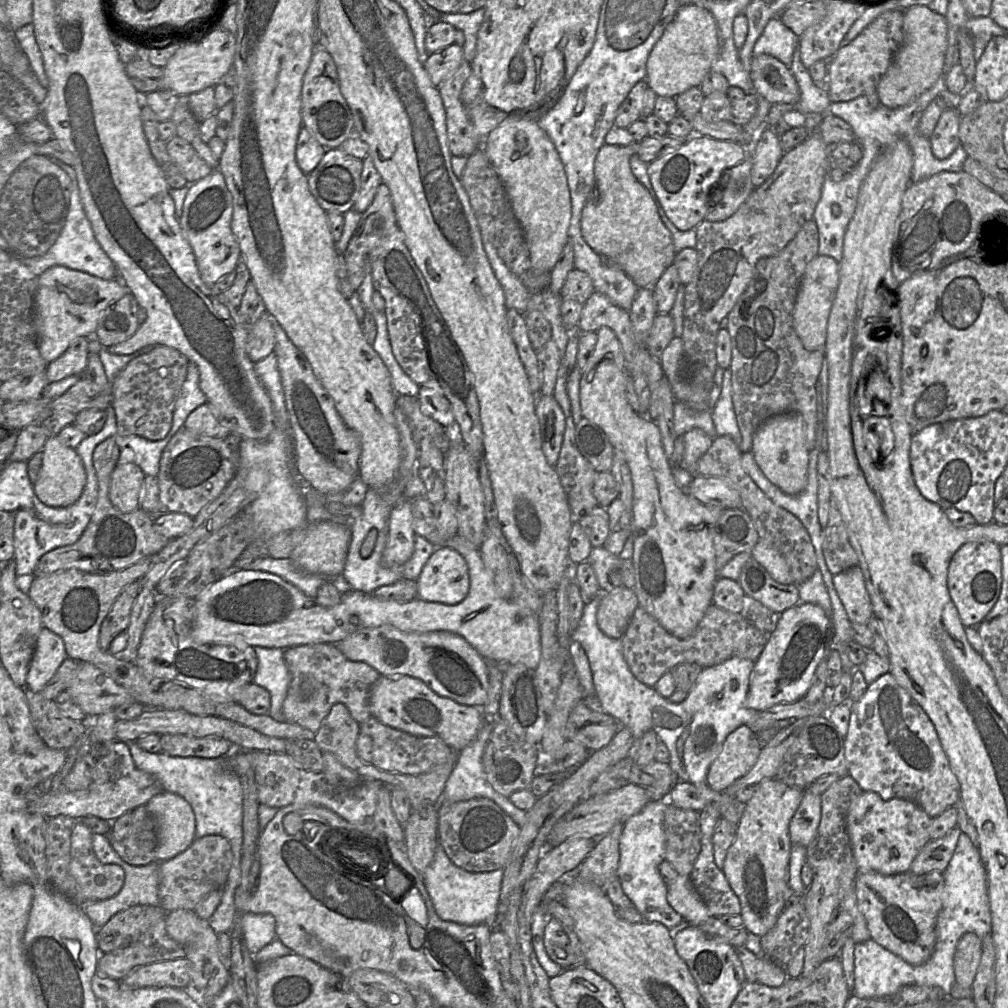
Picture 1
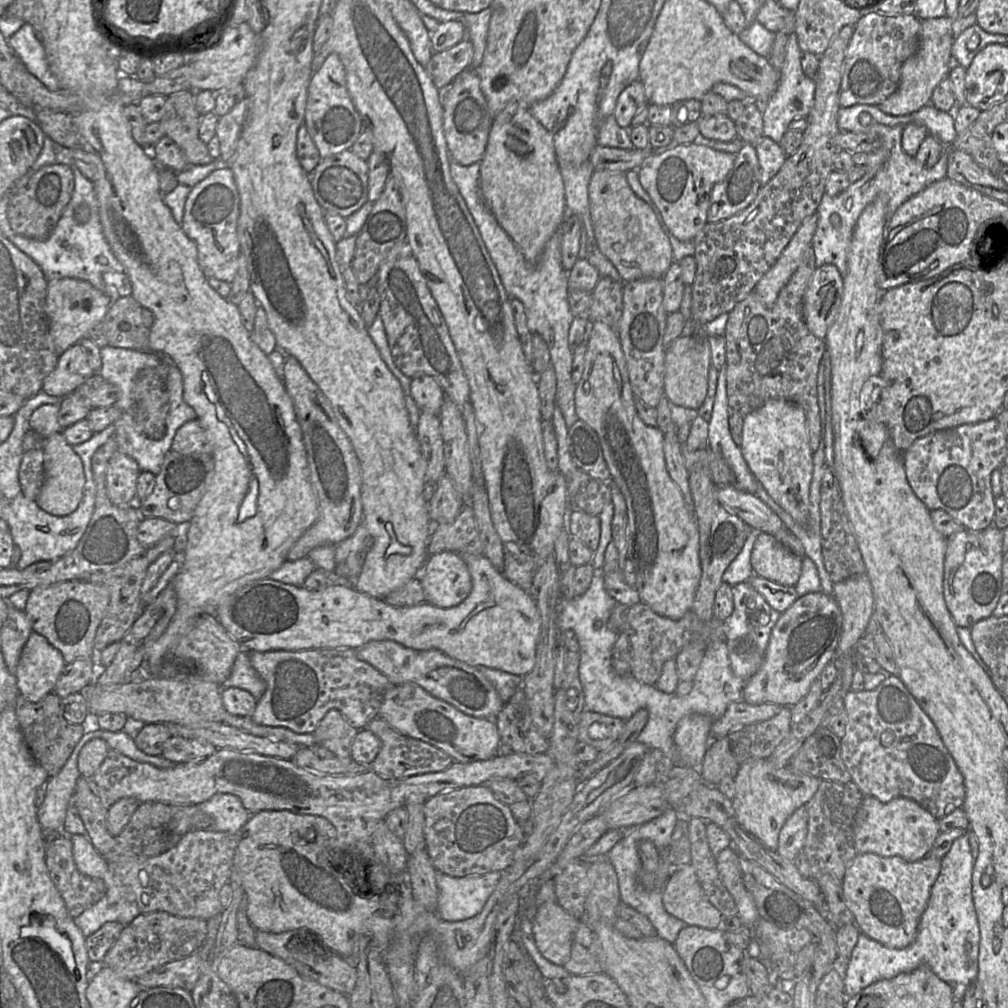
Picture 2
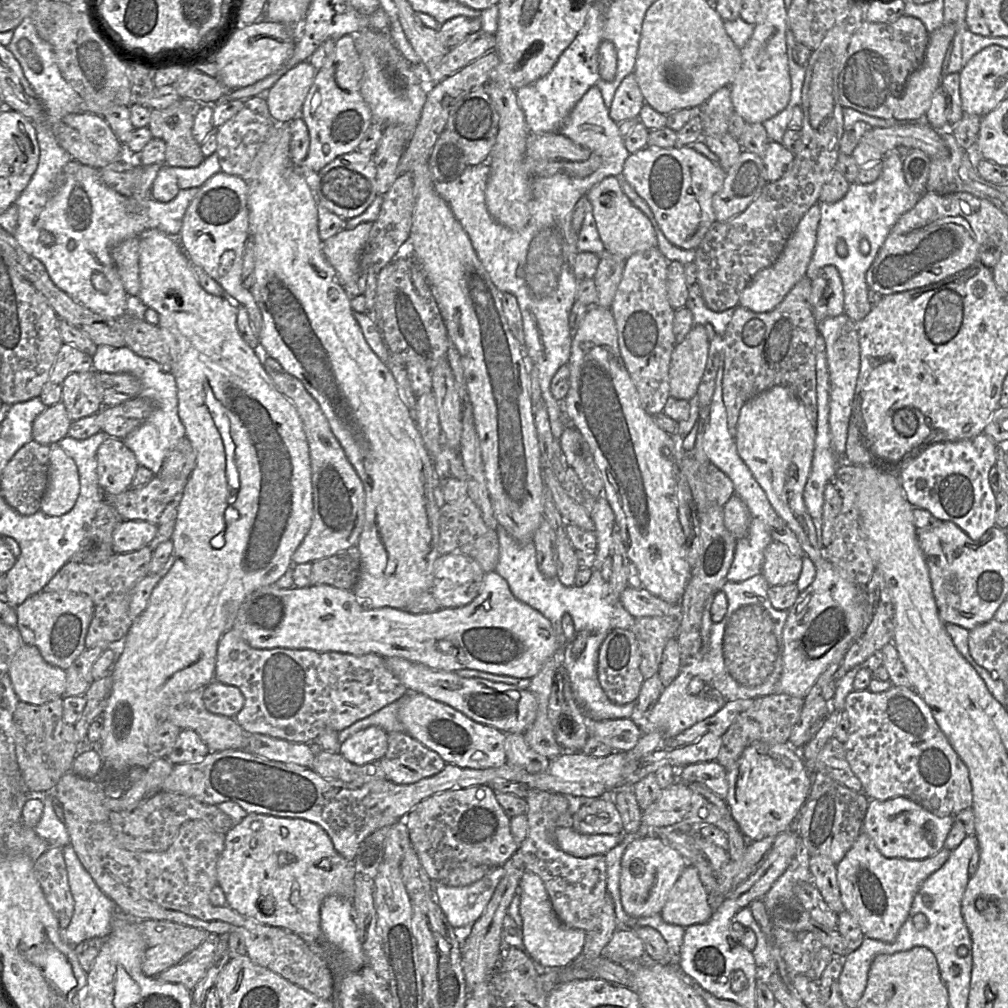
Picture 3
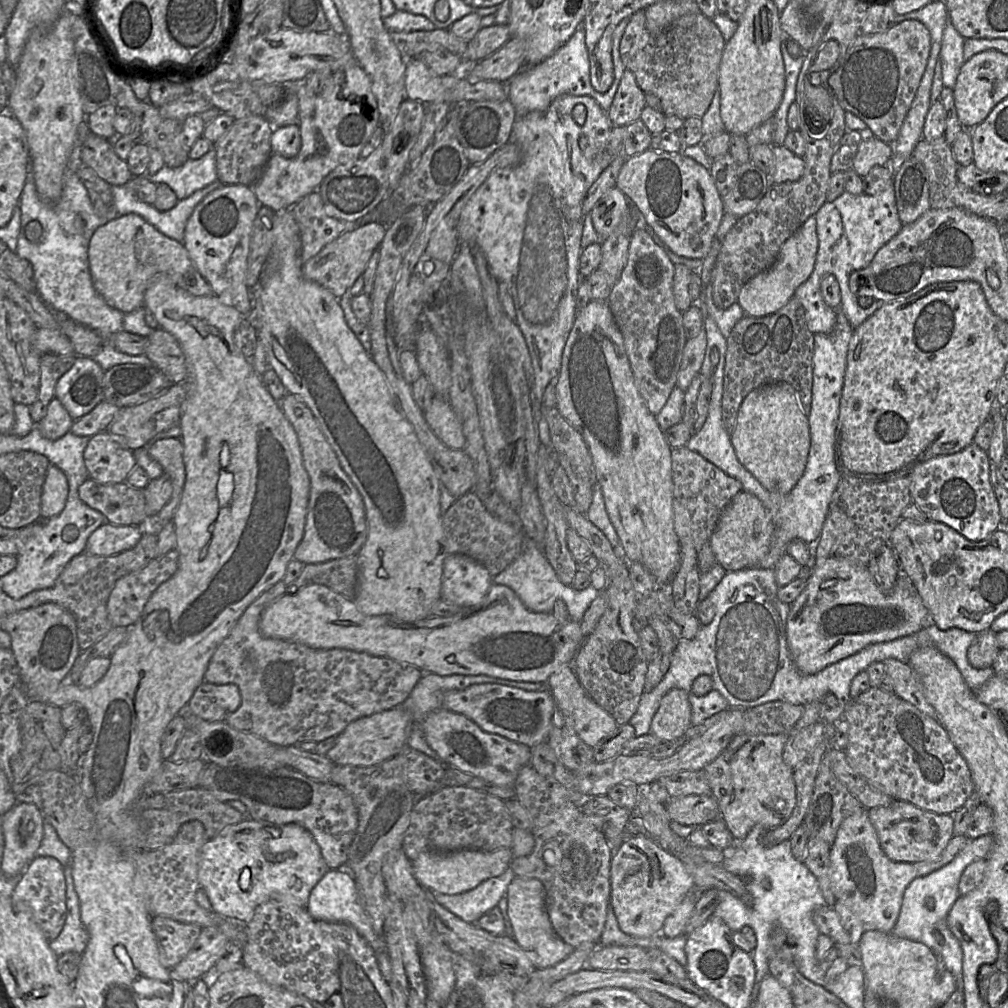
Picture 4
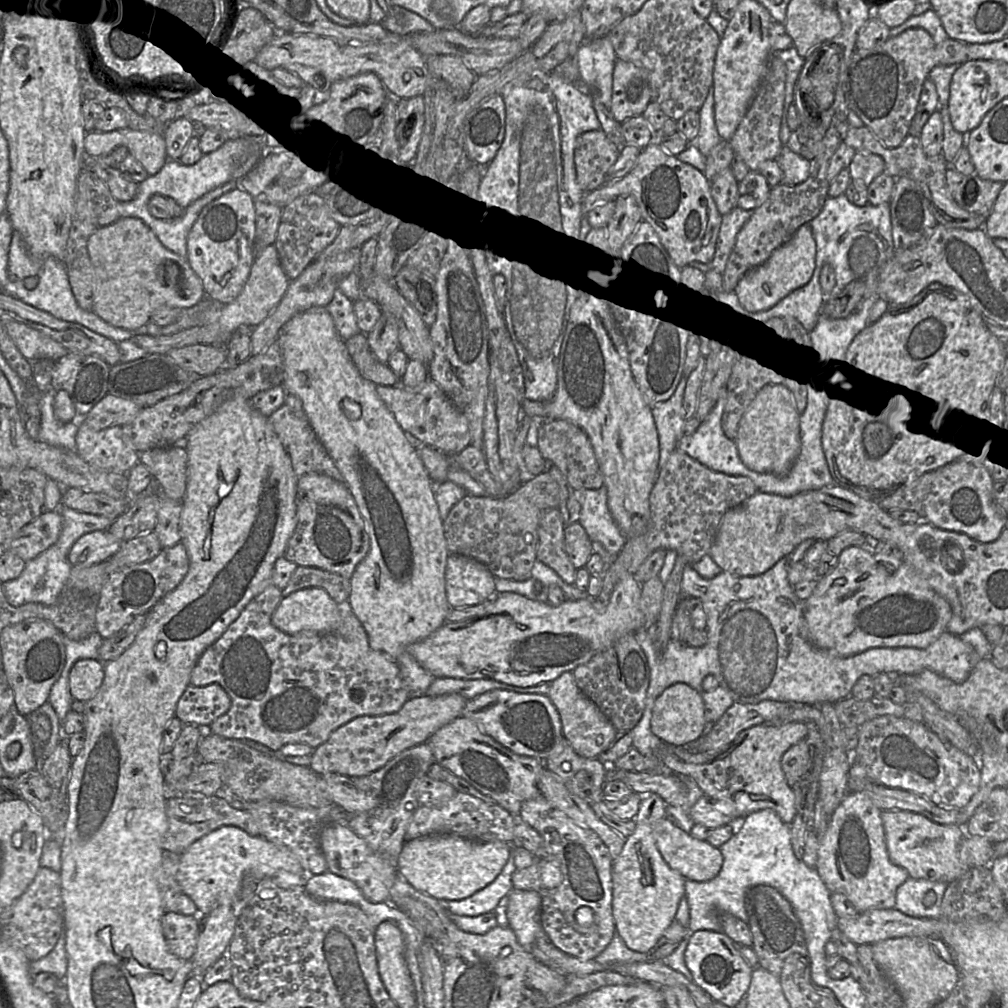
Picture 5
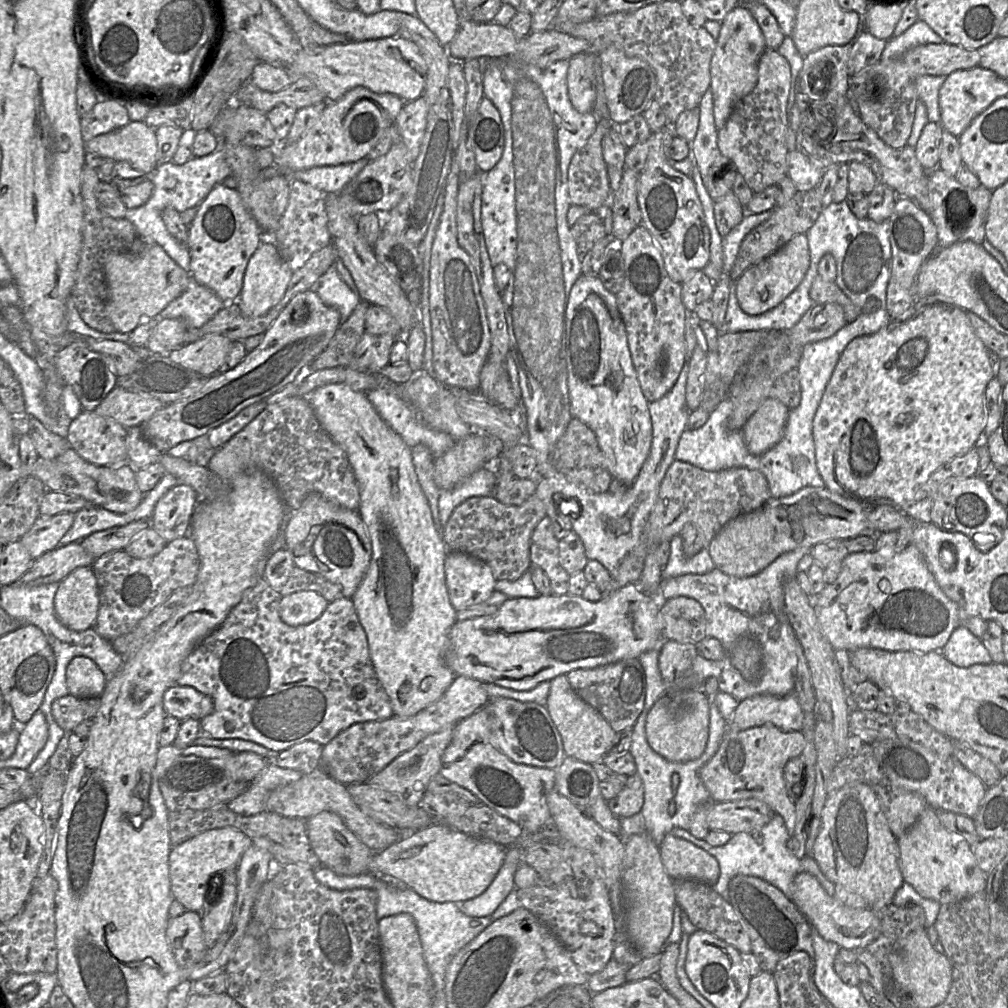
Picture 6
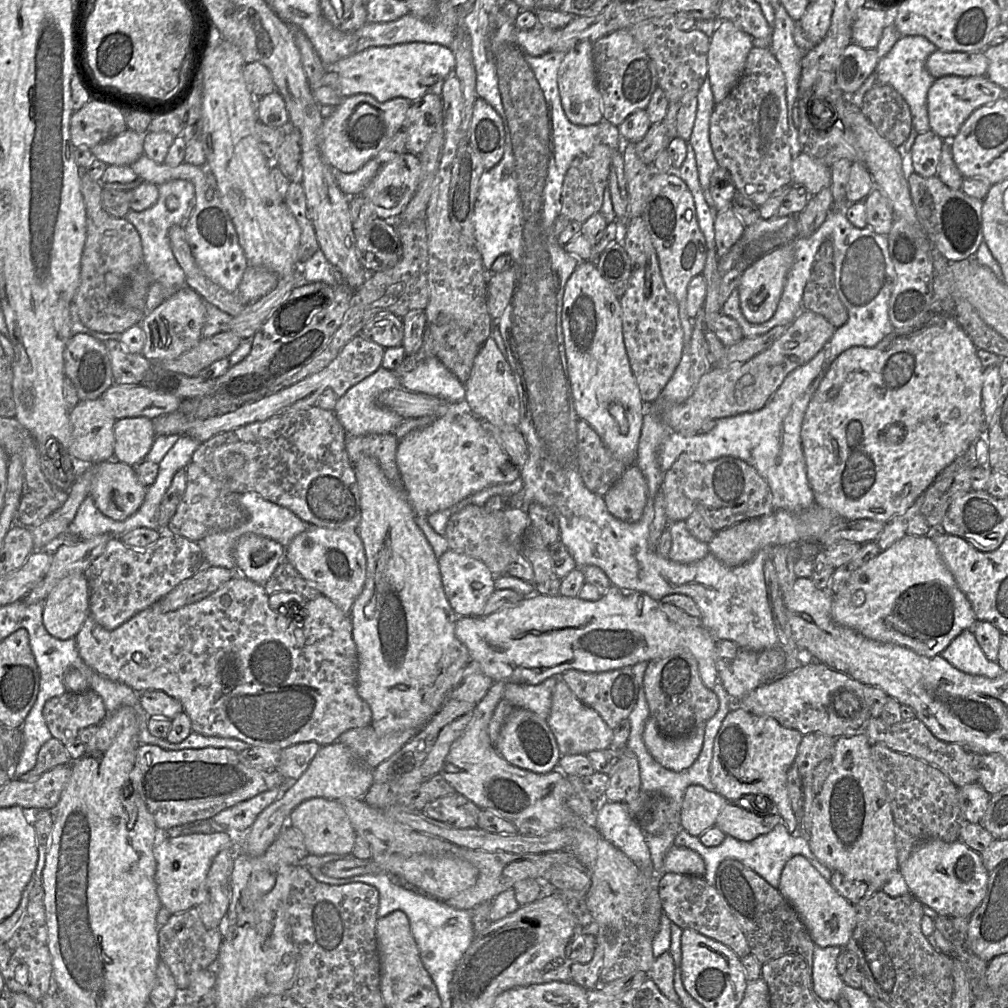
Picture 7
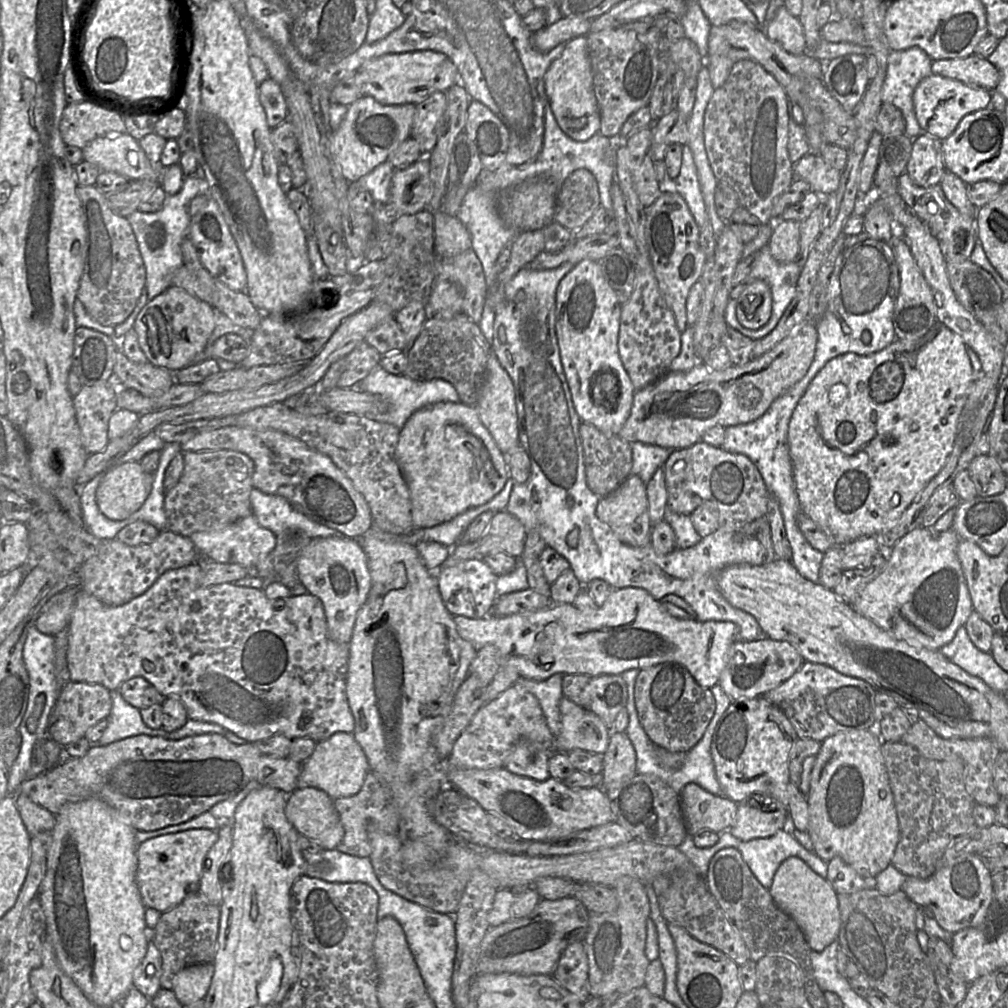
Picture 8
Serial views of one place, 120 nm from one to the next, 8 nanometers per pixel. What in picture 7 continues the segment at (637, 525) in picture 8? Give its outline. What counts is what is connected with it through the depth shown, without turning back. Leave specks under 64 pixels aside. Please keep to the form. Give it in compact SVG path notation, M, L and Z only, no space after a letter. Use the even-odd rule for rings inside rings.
M630 465L603 496L611 515L625 522L638 521L648 495L647 482L637 465Z

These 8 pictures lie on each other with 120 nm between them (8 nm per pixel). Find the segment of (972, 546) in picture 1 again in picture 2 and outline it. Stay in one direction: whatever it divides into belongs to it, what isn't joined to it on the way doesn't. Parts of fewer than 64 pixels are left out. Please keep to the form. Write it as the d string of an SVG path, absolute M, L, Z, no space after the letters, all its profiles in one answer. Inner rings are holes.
M989 526L981 531L962 530L947 539L943 596L957 627L971 628L992 615L1002 589L1003 531Z

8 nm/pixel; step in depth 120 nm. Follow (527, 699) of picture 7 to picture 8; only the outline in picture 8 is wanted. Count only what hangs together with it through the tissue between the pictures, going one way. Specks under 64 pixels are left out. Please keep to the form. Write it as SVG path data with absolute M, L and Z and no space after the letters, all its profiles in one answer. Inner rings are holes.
M556 673L545 680L532 680L519 677L514 684L518 684L533 694L539 702L547 727L556 737L561 729L560 701L562 694L563 674Z

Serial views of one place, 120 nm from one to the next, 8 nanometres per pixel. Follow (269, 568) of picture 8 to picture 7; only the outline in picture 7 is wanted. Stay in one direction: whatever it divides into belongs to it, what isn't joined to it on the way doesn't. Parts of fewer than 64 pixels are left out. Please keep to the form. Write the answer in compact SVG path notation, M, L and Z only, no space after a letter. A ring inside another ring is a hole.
M287 559L280 562L271 577L263 584L263 587L268 595L287 591L299 593L307 600L322 596L321 592L305 580Z

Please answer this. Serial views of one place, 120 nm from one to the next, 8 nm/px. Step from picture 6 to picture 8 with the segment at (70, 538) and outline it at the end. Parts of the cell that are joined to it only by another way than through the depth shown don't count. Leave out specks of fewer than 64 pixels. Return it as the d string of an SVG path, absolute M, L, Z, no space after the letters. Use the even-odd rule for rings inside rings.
M104 473L98 474L79 490L79 502L84 527L100 540L112 540L123 527L128 525L128 520L109 520L98 509L96 489L103 475Z

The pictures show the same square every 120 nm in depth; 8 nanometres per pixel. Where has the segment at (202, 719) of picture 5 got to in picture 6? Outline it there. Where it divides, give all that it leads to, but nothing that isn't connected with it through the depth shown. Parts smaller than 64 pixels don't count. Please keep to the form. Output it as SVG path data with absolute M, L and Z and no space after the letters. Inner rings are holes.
M175 685L165 691L163 707L167 716L180 721L188 718L200 721L213 712L214 703L211 697L193 687Z

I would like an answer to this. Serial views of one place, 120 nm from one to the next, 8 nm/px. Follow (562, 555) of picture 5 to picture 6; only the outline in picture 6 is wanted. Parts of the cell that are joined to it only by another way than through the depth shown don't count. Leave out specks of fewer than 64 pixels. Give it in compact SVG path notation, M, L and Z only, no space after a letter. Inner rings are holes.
M548 516L538 523L532 533L530 559L531 564L541 568L548 576L552 594L568 593L570 575L559 562L559 540L554 536Z

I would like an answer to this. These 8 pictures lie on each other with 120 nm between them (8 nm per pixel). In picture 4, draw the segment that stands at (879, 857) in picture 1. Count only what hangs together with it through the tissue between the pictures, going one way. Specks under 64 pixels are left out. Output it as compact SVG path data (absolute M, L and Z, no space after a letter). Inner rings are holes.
M893 800L887 806L868 809L867 812L883 852L894 862L934 861L953 837L953 816L928 812L905 801Z

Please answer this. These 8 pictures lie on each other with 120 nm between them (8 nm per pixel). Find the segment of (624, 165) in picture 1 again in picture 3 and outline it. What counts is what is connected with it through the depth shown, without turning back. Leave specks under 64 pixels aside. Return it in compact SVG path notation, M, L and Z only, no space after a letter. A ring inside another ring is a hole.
M609 176L594 185L587 193L593 208L597 230L605 250L626 261L631 255L657 247L657 237L650 220L621 189L616 176Z

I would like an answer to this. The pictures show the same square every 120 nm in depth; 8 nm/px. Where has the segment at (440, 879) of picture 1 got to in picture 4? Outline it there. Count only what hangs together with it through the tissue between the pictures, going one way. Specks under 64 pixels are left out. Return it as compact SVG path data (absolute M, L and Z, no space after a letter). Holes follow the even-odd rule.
M509 866L502 875L483 882L469 892L457 895L441 893L434 895L436 901L453 915L466 923L475 924L487 912L498 908L514 878L515 875Z

